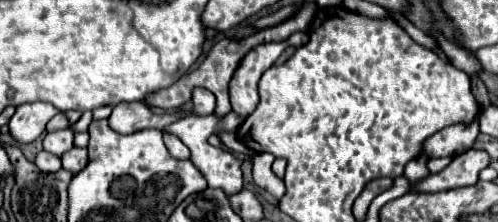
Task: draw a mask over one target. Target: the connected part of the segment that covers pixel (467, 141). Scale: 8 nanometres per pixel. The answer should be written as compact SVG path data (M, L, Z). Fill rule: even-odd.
M479 114L471 122L451 124L425 142L425 154L433 158L457 156L459 152L469 150L479 136Z

